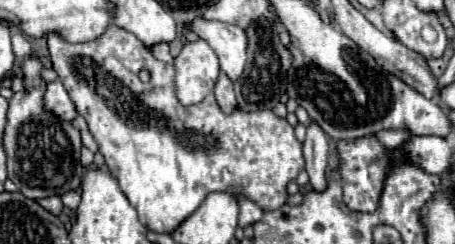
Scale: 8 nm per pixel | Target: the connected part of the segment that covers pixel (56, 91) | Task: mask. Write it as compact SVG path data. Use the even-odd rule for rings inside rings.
M54 80L54 82L48 82L46 86L46 92L44 92L44 108L48 112L52 112L54 116L58 116L60 120L74 120L76 118L76 106L72 104L68 92L64 90L62 82L60 80Z

